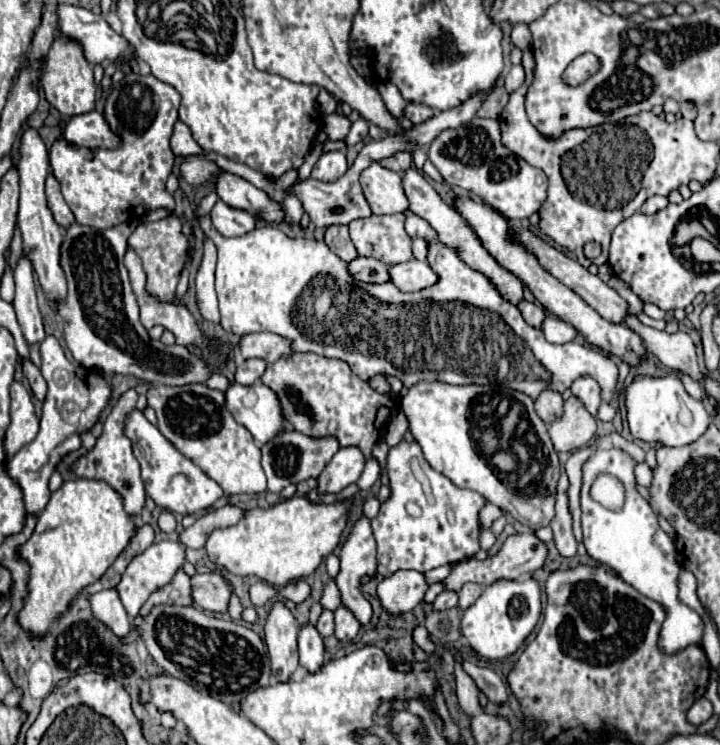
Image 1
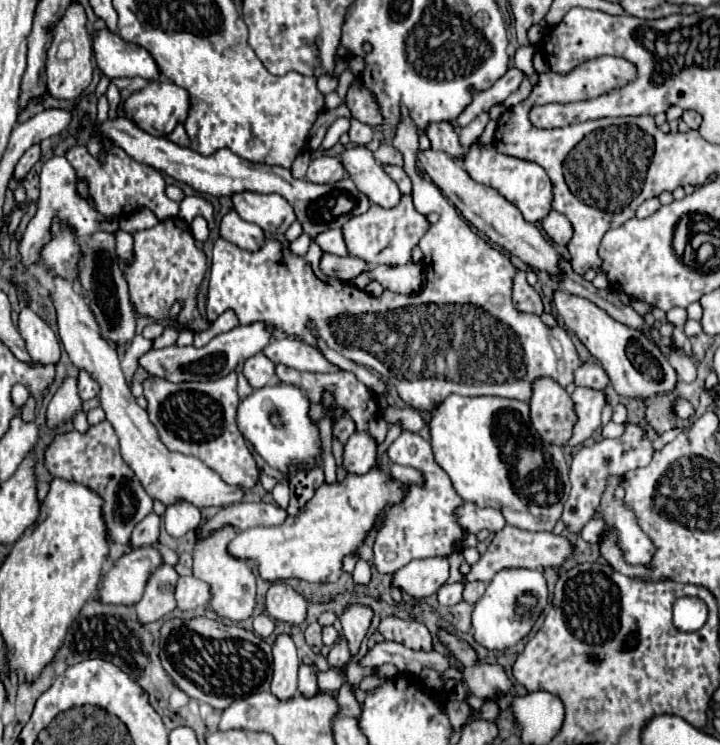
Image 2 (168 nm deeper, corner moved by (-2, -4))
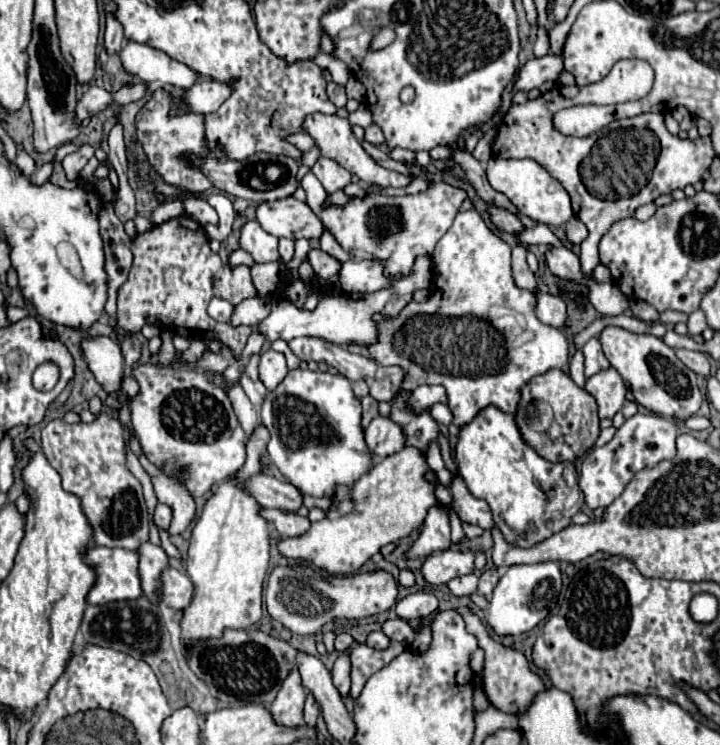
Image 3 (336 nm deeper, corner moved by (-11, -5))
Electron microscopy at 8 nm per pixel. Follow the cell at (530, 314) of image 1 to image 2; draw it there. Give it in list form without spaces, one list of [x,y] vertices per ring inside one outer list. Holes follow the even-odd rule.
[[[518,269],[514,275],[514,307],[518,311],[526,311],[534,315],[540,315],[544,311],[540,295],[534,291],[534,287],[528,285],[526,273],[522,269]]]

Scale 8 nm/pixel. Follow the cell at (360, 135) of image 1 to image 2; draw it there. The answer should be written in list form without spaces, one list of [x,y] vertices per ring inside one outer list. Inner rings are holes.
[[[352,119],[352,127],[350,127],[348,135],[350,135],[352,145],[368,145],[368,143],[372,141],[374,131],[372,131],[372,127],[370,127],[370,125],[366,125],[366,123],[362,123],[362,121]]]

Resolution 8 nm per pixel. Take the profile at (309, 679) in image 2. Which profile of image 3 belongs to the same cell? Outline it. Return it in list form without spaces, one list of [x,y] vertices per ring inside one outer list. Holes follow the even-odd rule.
[[[309,692],[309,694],[307,694],[307,702],[305,702],[305,724],[315,726],[317,716],[319,716],[319,704],[317,704],[317,700],[313,698],[313,694]]]

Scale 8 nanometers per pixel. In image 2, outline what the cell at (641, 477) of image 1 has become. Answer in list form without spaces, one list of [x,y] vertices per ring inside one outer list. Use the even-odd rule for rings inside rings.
[[[626,423],[626,431],[618,439],[602,439],[600,443],[582,447],[574,455],[572,465],[570,465],[572,491],[568,495],[568,501],[564,503],[564,513],[562,513],[562,521],[566,523],[566,527],[570,531],[580,531],[586,525],[586,521],[594,515],[596,507],[600,505],[608,477],[620,477],[630,469],[644,467],[650,463],[652,455],[654,455],[652,439],[650,439],[646,427],[642,427],[638,423]]]

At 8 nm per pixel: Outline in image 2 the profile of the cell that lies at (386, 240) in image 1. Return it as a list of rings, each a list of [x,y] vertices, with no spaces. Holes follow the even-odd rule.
[[[402,195],[400,203],[390,209],[382,209],[380,205],[372,203],[366,213],[350,217],[350,221],[346,221],[346,225],[342,227],[342,233],[348,245],[348,253],[364,259],[368,265],[406,265],[410,261],[412,249],[418,245],[428,227],[430,223],[426,215],[414,209],[412,195]]]

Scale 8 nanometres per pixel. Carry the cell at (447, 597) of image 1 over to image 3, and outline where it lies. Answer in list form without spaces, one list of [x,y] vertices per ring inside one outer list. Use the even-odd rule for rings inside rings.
[[[467,574],[461,578],[453,578],[449,584],[449,590],[453,596],[471,596],[477,590],[477,576],[475,574]]]

